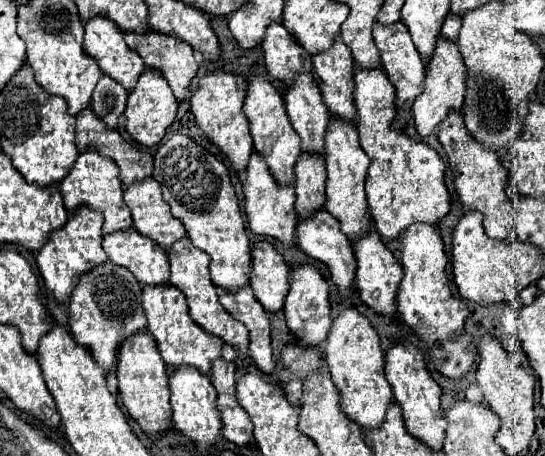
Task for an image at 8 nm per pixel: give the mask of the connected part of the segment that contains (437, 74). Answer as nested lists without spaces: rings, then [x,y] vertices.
[[[443,36],[437,40],[437,48],[433,58],[427,62],[427,76],[425,76],[425,90],[413,104],[413,120],[417,132],[427,138],[435,136],[439,132],[439,124],[447,118],[451,110],[461,112],[463,100],[465,100],[465,80],[467,80],[467,68],[463,68],[463,60],[459,56],[457,44],[445,40]]]

